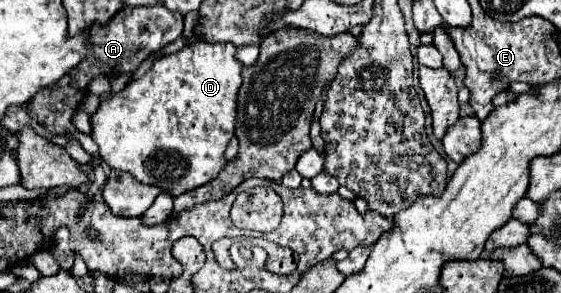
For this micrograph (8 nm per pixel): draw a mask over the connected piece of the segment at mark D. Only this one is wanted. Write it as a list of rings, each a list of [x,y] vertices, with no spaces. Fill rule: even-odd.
[[[199,41],[195,45],[183,47],[175,55],[157,59],[143,77],[131,81],[111,99],[101,101],[97,111],[91,115],[91,137],[99,145],[101,159],[111,169],[127,171],[141,183],[157,185],[171,197],[213,181],[227,163],[223,153],[229,139],[235,135],[241,69],[243,65],[235,59],[235,45],[221,43]]]

